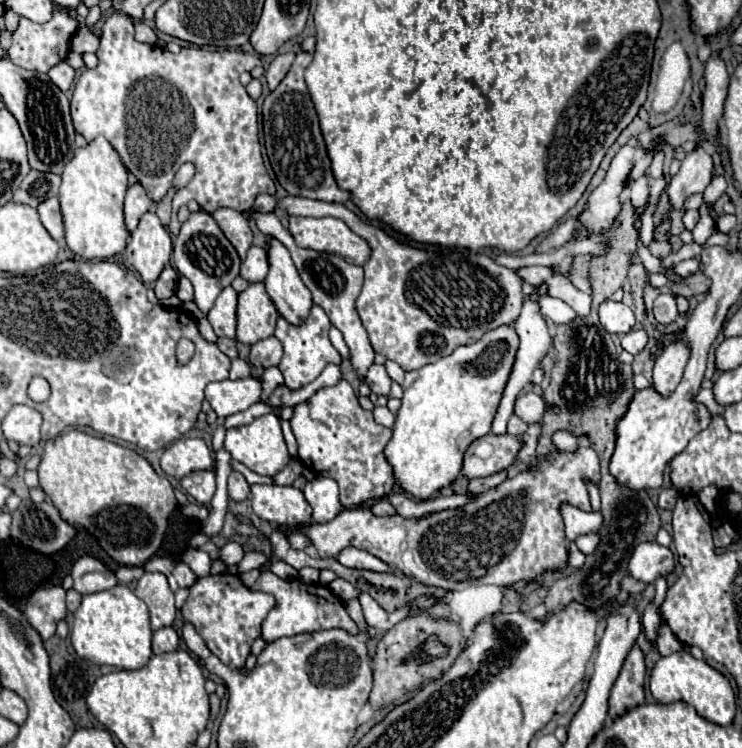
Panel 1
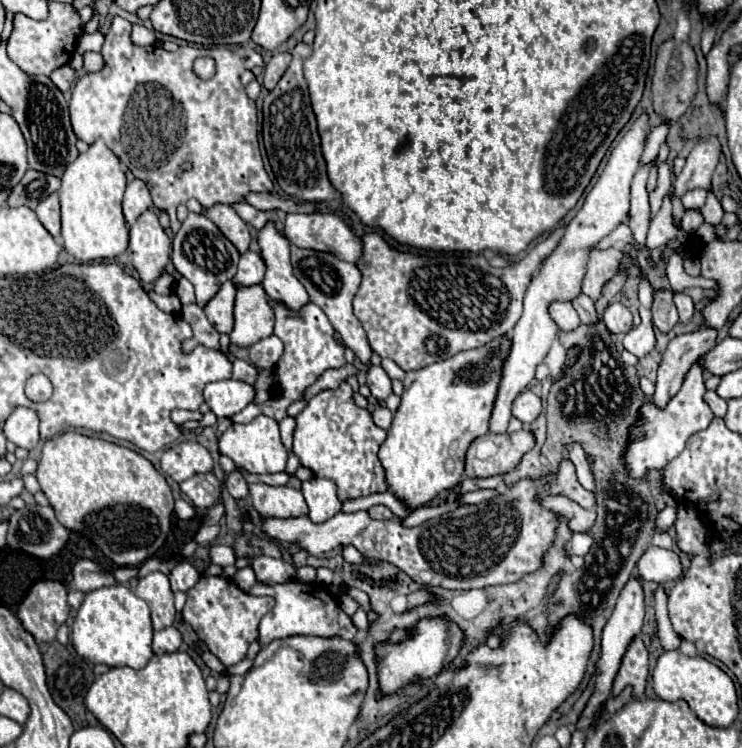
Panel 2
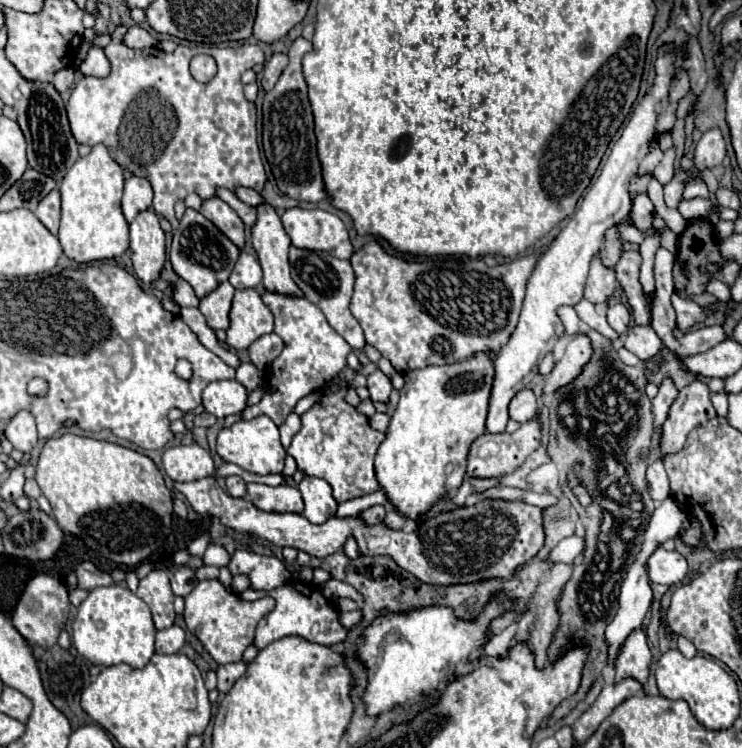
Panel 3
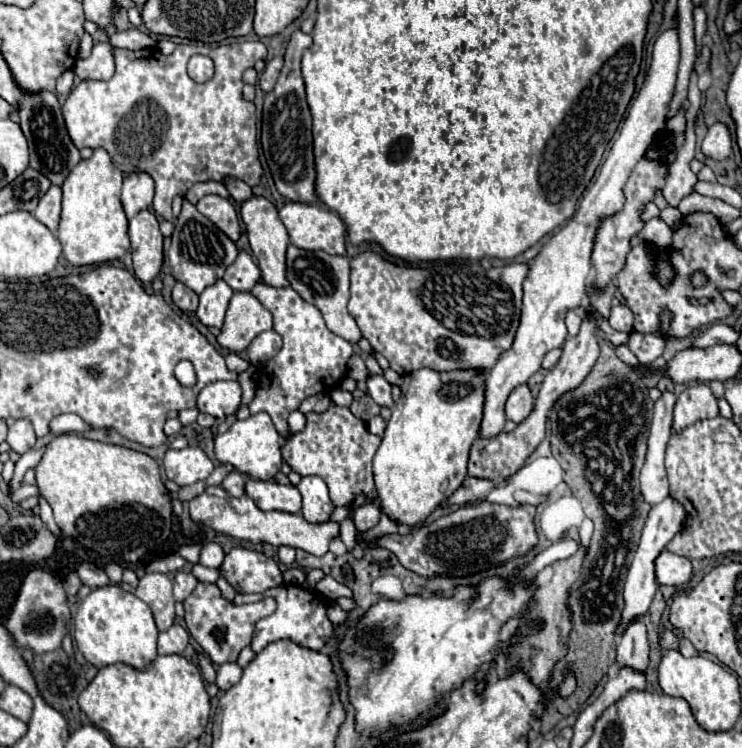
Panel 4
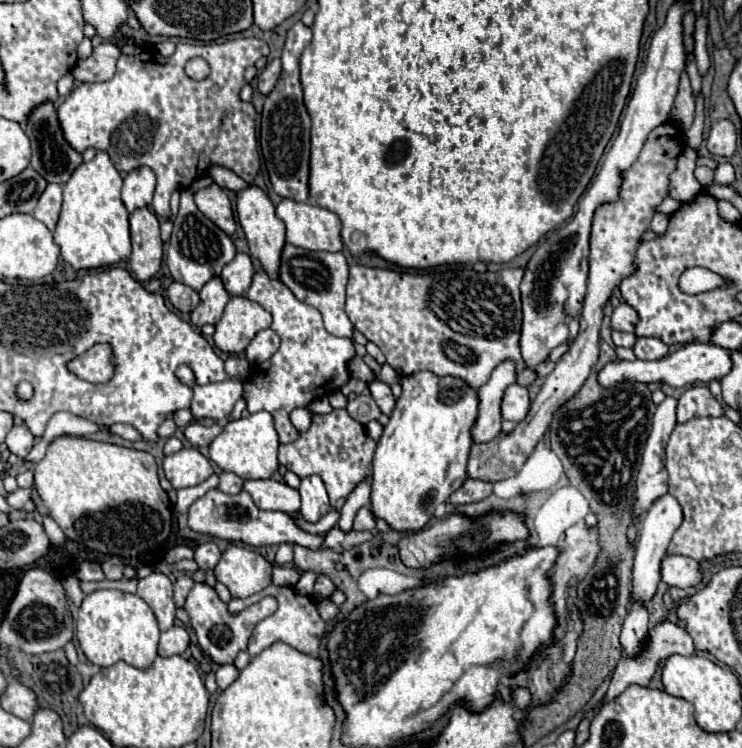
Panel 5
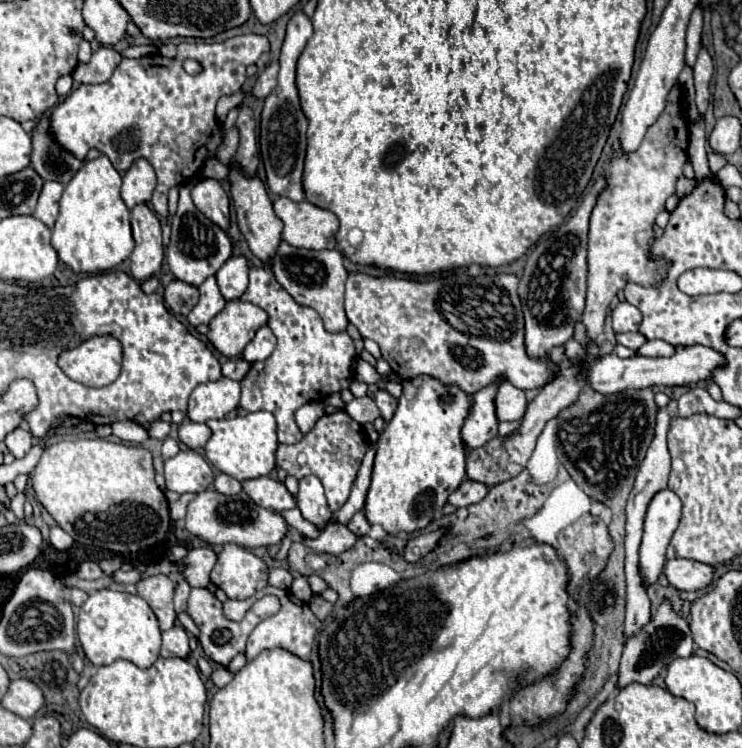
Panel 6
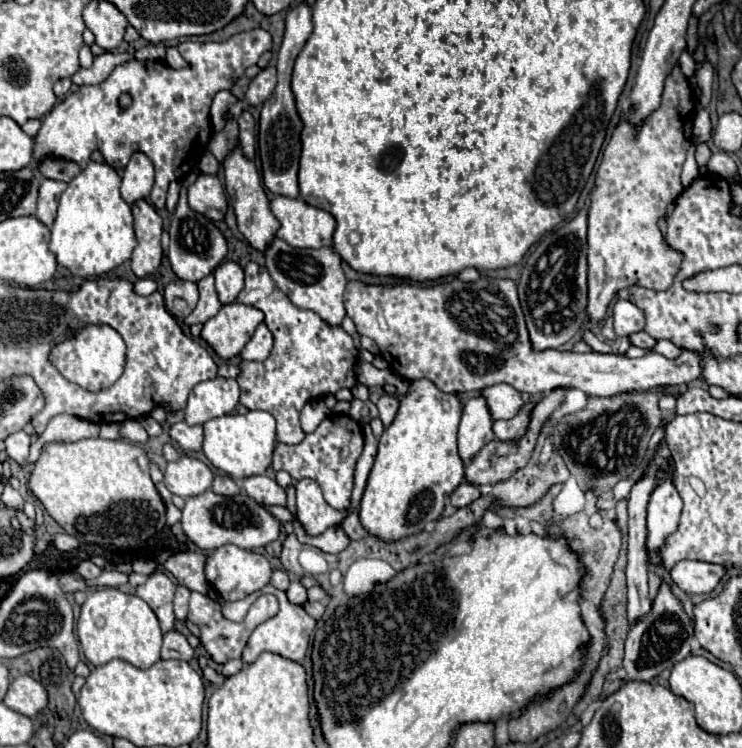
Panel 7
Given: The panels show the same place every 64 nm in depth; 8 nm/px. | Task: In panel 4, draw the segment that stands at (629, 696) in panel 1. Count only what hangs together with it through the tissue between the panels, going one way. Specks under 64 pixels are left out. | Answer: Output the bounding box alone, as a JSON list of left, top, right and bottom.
[616,616,648,670]

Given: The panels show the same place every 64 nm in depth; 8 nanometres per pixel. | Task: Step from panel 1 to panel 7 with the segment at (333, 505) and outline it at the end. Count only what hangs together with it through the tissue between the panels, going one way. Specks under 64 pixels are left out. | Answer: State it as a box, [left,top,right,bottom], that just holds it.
[294,478,348,536]

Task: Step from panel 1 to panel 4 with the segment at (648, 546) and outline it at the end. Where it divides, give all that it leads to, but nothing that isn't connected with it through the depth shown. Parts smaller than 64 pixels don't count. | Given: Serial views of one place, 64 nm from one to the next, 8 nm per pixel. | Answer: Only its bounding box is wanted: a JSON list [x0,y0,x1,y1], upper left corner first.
[656,550,692,588]

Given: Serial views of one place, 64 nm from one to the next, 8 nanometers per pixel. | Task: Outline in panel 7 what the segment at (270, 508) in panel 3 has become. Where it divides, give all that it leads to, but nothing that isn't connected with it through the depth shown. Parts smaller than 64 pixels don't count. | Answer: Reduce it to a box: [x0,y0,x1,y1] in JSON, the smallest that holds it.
[242,474,286,506]

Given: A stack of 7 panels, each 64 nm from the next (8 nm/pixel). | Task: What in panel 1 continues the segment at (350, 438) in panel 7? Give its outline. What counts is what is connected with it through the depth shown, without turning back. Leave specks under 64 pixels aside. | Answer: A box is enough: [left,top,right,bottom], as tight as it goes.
[290,380,392,508]

